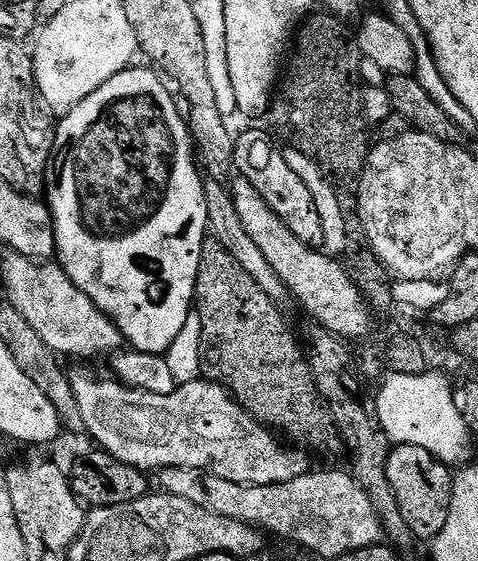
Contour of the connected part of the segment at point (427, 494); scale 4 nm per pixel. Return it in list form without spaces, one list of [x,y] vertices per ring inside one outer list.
[[[396,445],[389,451],[387,459],[387,479],[391,483],[391,491],[399,503],[399,511],[411,527],[414,538],[432,542],[433,538],[443,531],[443,523],[447,523],[454,474],[450,466],[445,465],[430,451],[423,447]]]

